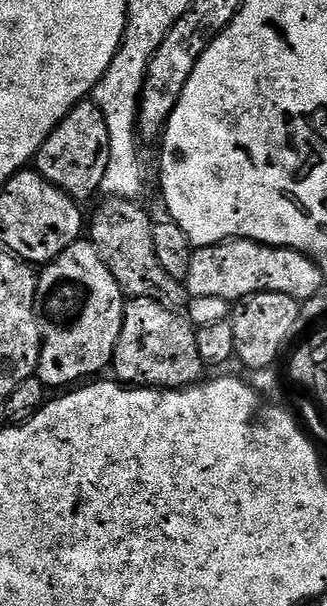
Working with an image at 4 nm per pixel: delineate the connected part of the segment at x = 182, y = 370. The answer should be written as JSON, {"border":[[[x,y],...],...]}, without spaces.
{"border":[[[135,297],[123,308],[122,332],[114,348],[113,376],[127,386],[148,389],[185,389],[201,382],[204,366],[200,351],[196,351],[195,335],[193,326],[169,306],[151,297]]]}

